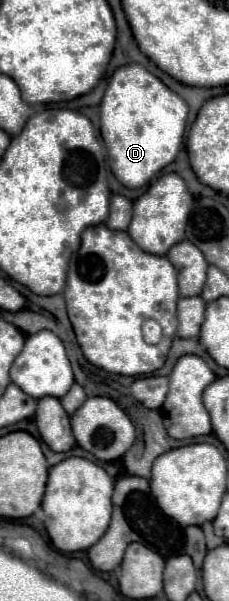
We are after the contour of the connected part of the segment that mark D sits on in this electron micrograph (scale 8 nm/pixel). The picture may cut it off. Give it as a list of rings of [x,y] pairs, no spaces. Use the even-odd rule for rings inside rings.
[[[125,64],[115,70],[99,108],[101,136],[107,146],[109,164],[123,186],[141,188],[149,184],[177,158],[183,144],[189,106],[141,64]]]

